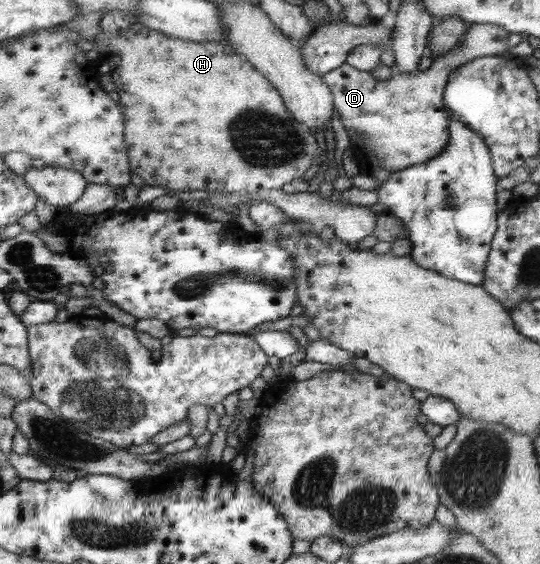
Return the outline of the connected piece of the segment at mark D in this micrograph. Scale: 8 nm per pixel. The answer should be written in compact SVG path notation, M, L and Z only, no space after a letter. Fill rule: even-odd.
M473 24L466 32L464 41L440 58L433 59L433 63L427 70L417 70L410 74L396 73L390 80L377 79L370 71L361 71L349 64L324 74L324 80L328 86L331 86L333 92L334 110L343 120L350 141L358 144L360 148L366 147L369 150L368 155L374 155L380 161L380 168L384 170L398 171L409 166L424 164L442 154L450 140L449 118L444 101L449 74L472 59L489 58L508 51L510 48L508 35L506 29L495 24Z

